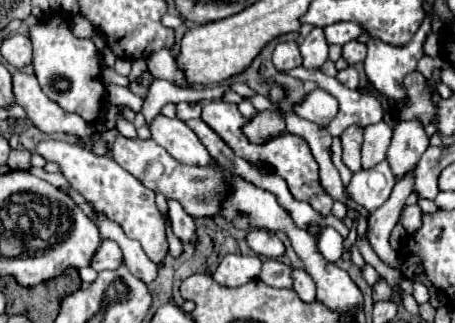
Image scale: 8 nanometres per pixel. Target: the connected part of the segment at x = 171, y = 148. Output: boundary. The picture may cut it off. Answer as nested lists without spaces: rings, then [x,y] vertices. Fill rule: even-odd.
[[[157,116],[151,124],[151,134],[153,140],[163,146],[177,162],[187,164],[187,166],[211,166],[213,156],[197,134],[179,118],[167,118],[167,116]]]

